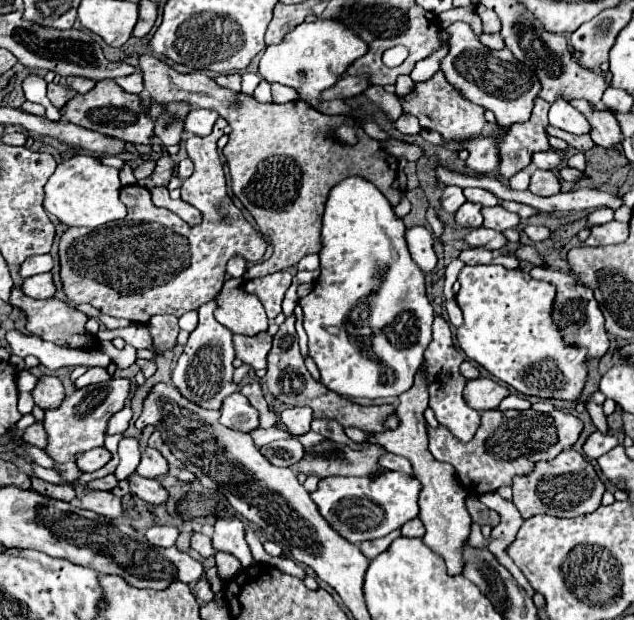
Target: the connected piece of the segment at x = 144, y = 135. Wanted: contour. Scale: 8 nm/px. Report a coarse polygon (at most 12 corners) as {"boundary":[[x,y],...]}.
{"boundary":[[114,79],[72,97],[62,117],[134,145],[152,145],[154,119]]}

